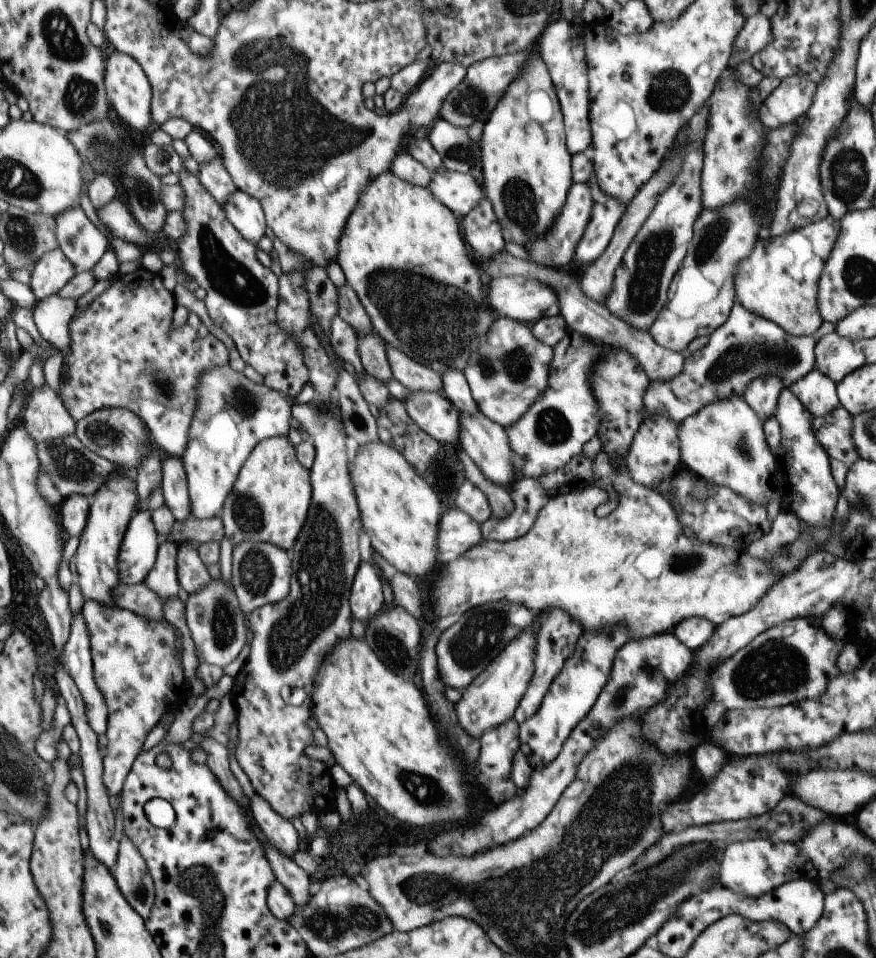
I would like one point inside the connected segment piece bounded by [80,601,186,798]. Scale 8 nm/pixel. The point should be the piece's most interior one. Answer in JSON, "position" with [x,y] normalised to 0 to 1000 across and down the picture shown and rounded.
{"position":[154,696]}

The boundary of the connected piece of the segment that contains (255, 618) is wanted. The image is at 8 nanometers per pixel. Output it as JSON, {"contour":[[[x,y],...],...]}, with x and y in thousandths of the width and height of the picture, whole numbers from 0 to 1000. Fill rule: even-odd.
{"contour":[[[336,421],[332,424],[332,433],[333,435],[341,439],[344,447],[349,452],[349,455],[355,455],[357,459],[358,468],[358,480],[355,489],[353,489],[353,500],[355,507],[355,526],[353,526],[352,540],[348,541],[346,545],[346,551],[334,572],[330,575],[331,589],[333,596],[333,603],[330,605],[330,620],[328,624],[314,628],[313,630],[303,630],[298,635],[293,635],[287,638],[283,643],[280,645],[282,648],[282,656],[287,658],[287,668],[284,670],[284,683],[280,693],[274,697],[273,701],[266,708],[266,716],[264,720],[259,723],[259,727],[264,729],[266,733],[266,741],[268,741],[268,753],[271,757],[271,778],[268,779],[268,793],[273,801],[277,804],[277,807],[284,812],[287,820],[289,822],[290,828],[300,833],[303,839],[309,841],[309,846],[314,848],[318,853],[325,854],[325,856],[334,856],[336,854],[342,854],[346,849],[360,849],[369,850],[373,847],[382,846],[382,827],[384,820],[378,816],[376,801],[364,793],[360,793],[357,789],[350,789],[346,787],[346,783],[350,779],[357,779],[357,764],[350,758],[350,752],[355,749],[355,722],[357,722],[357,706],[362,704],[362,697],[371,691],[373,683],[378,683],[378,676],[382,674],[385,668],[394,668],[400,664],[400,648],[402,644],[398,634],[398,620],[401,610],[403,608],[403,601],[408,597],[408,593],[412,587],[410,581],[409,574],[409,559],[410,555],[411,540],[409,534],[409,529],[406,528],[406,521],[404,520],[403,509],[401,506],[400,498],[397,497],[397,481],[394,473],[394,458],[395,453],[392,449],[392,443],[387,435],[379,435],[376,430],[364,430],[360,428],[360,424],[355,421],[349,422],[338,422]],[[334,720],[346,720],[348,723],[348,731],[344,737],[332,737],[328,735],[326,730],[329,725],[334,722]]]}

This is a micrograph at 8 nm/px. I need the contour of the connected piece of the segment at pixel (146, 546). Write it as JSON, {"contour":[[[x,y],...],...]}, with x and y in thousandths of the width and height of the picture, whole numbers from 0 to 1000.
{"contour":[[[158,529],[148,541],[134,578],[134,603],[139,610],[163,609],[175,593],[182,565],[169,531]]]}

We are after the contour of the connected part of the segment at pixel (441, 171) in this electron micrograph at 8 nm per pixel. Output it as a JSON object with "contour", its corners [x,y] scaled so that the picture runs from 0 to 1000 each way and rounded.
{"contour":[[[505,173],[493,181],[487,197],[523,229],[535,224],[538,217],[554,208],[550,195],[540,183],[525,177],[513,178]]]}

